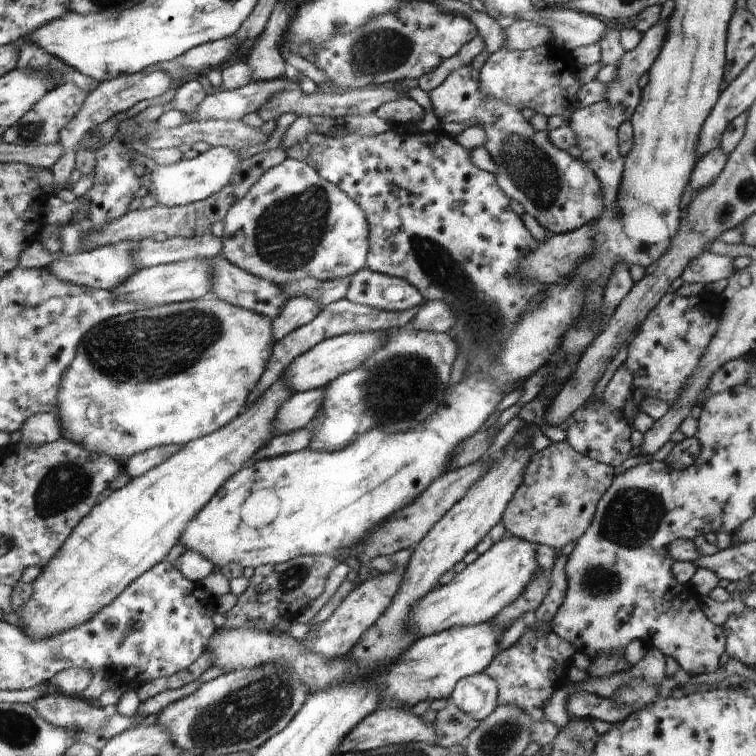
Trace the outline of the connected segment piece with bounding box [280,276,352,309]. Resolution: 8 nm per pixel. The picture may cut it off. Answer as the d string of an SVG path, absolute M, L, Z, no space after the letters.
M352 276L329 281L319 281L315 278L305 278L296 282L286 282L280 286L280 290L286 294L286 300L292 298L310 298L323 309L328 304L345 298L348 286L352 282Z

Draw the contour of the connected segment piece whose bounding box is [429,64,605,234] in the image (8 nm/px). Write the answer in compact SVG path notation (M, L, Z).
M472 65L460 66L454 70L444 82L429 92L430 102L434 106L435 114L442 123L464 122L466 126L476 126L484 129L488 140L486 140L486 150L490 153L496 164L496 180L502 192L510 199L516 200L524 206L526 213L545 230L550 230L554 234L572 232L576 228L591 224L604 211L602 187L594 172L584 166L578 157L573 157L566 152L556 148L548 132L534 130L530 121L522 116L522 108L519 105L506 104L502 100L484 96L478 86L478 70L474 70Z

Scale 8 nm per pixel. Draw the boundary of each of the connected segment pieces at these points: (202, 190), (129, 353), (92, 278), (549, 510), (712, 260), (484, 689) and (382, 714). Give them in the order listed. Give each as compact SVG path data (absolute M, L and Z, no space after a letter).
M217 146L204 153L198 153L198 156L192 159L182 157L175 163L158 165L150 173L151 185L148 188L148 194L156 199L158 205L168 208L200 202L216 194L218 190L222 190L228 182L231 182L242 160L237 150Z
M207 291L202 298L193 301L140 308L136 312L105 320L104 323L98 324L98 328L94 328L94 332L90 332L90 336L86 336L86 340L82 340L82 352L78 352L78 360L70 364L70 372L66 372L66 380L62 382L62 400L56 412L62 428L62 438L73 440L74 444L80 444L88 452L106 454L119 463L125 464L135 454L142 454L151 448L171 444L184 446L191 440L212 434L234 420L246 407L250 392L254 390L254 386L258 384L258 380L266 370L274 343L269 318L228 304L220 300L212 291Z
M119 242L110 244L110 246L101 246L96 250L87 250L83 253L72 255L62 254L56 260L52 261L47 269L50 269L58 280L70 282L70 284L81 285L82 287L102 289L105 291L114 290L118 284L122 284L126 278L130 278L138 268L134 266L134 248L138 246L136 242Z
M565 440L551 443L541 451L533 450L522 484L518 485L518 490L504 509L502 524L510 535L532 544L546 544L555 550L561 550L566 544L576 542L586 532L592 522L598 501L604 496L614 477L614 467L576 452Z
M704 251L684 268L680 278L683 282L702 282L707 285L732 276L734 274L732 266L733 258Z
M478 673L458 680L450 700L470 718L482 721L499 705L497 698L496 682L485 674Z
M386 707L382 710L376 709L374 712L370 712L364 720L360 720L358 726L350 730L350 734L342 739L336 754L371 751L390 745L409 742L436 742L436 728L434 728L434 723L428 724L428 722L424 722L422 717L412 714L410 708Z

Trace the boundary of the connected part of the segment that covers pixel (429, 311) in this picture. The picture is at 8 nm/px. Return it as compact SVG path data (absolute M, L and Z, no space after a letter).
M427 302L420 305L420 310L412 318L410 326L415 331L448 333L454 326L454 314L446 302Z

